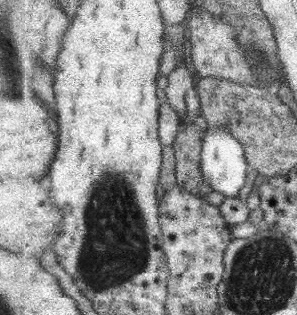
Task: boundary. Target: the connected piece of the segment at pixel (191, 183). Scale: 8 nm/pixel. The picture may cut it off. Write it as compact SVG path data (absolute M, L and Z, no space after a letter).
M194 124L182 125L172 145L176 155L177 184L195 195L213 190L202 169L204 133Z

